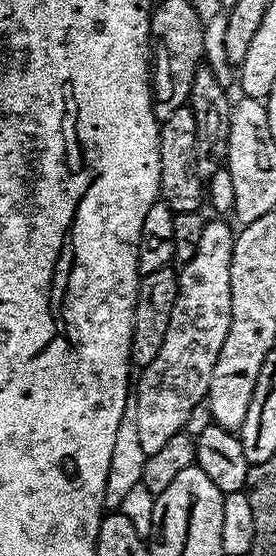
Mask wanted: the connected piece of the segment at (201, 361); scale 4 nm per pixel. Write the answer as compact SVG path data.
M226 220L207 221L204 233L200 236L200 244L196 248L196 256L192 260L181 263L178 270L178 295L176 304L172 304L172 316L168 320L168 332L164 335L164 345L156 355L152 364L141 367L136 378L136 389L133 398L136 400L136 429L140 431L140 448L144 452L160 452L172 436L183 433L186 422L196 404L204 401L210 390L212 368L216 368L216 360L220 356L220 348L224 348L224 336L228 336L228 324L232 316L232 288L230 287L230 269L232 268L232 248L234 247L235 227L230 227Z

